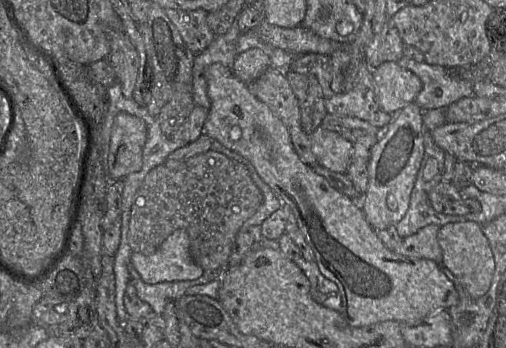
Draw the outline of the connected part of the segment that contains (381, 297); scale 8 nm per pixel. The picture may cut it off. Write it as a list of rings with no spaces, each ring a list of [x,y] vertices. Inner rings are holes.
[[[220,63],[211,64],[205,69],[204,77],[207,82],[210,108],[203,133],[247,159],[282,204],[290,208],[307,244],[314,252],[314,261],[320,272],[337,285],[341,303],[342,295],[338,285],[343,285],[347,304],[341,306],[340,313],[349,326],[364,327],[384,321],[413,322],[438,310],[447,310],[459,302],[459,294],[453,282],[436,262],[430,259],[405,257],[389,250],[365,219],[359,202],[340,193],[312,167],[301,161],[284,124],[265,103],[250,92],[248,85],[239,80],[230,68]]]

